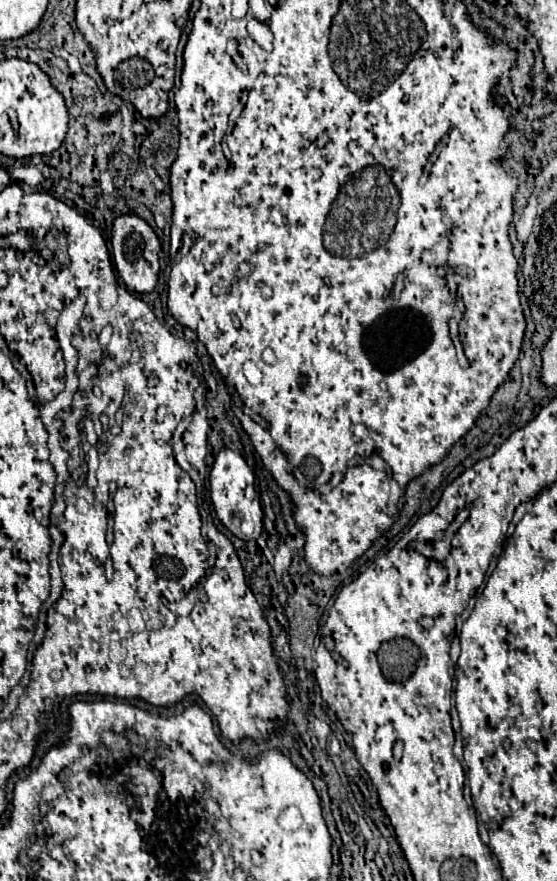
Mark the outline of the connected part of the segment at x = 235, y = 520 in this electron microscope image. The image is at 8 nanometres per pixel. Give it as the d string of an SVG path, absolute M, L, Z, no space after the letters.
M222 448L216 456L216 462L210 470L210 500L216 510L218 520L238 538L256 540L262 532L262 508L260 496L254 486L254 474L248 468L246 460L232 452L230 448Z

